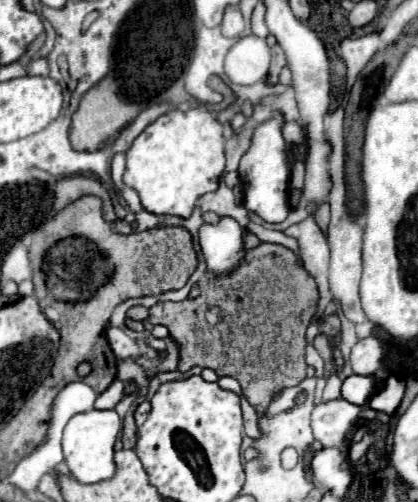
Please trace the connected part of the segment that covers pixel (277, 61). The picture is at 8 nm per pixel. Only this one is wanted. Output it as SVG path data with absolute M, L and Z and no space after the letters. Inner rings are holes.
M269 36L267 38L267 44L269 44L269 48L271 48L271 54L273 54L273 58L271 58L271 70L269 70L269 82L277 82L277 78L279 78L279 72L281 72L281 68L287 64L287 60L285 60L285 56L283 56L283 50L279 48L279 44L277 44L277 40L273 38L273 36Z

